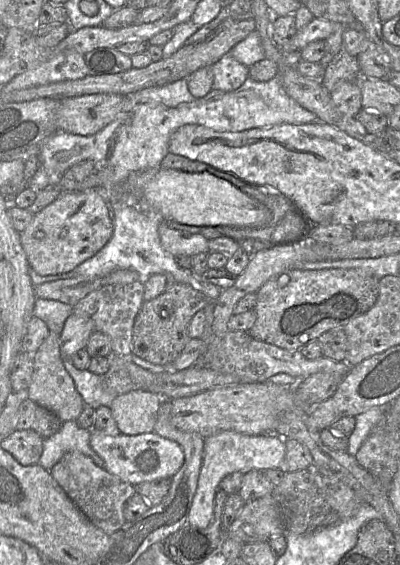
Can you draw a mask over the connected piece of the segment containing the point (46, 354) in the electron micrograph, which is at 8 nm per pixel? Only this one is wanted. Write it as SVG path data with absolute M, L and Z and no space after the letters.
M50 331L41 347L34 353L32 379L25 397L54 413L62 422L76 421L85 408L83 398L64 367L60 352L60 334Z

